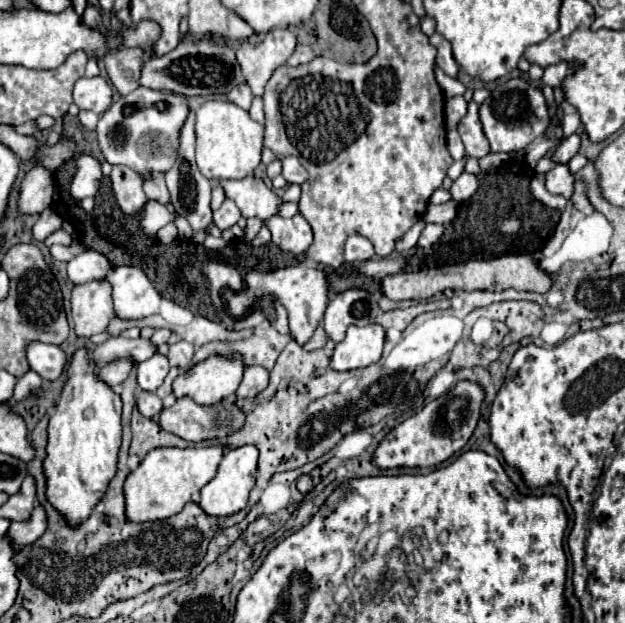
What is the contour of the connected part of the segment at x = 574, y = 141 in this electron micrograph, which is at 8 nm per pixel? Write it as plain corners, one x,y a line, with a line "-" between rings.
570,135
568,139
564,139
564,143
562,143
562,149
556,149
556,153
554,153
554,161
558,163
558,161
562,161
562,163
568,163
576,153
578,153
578,149
580,149
580,135

